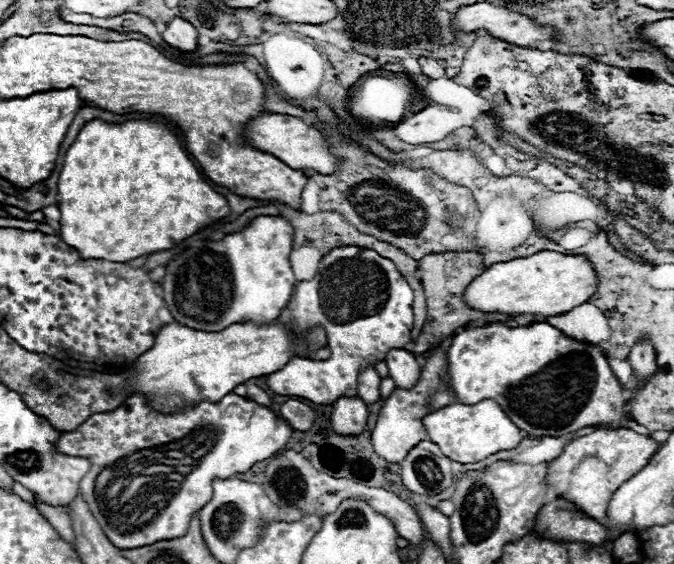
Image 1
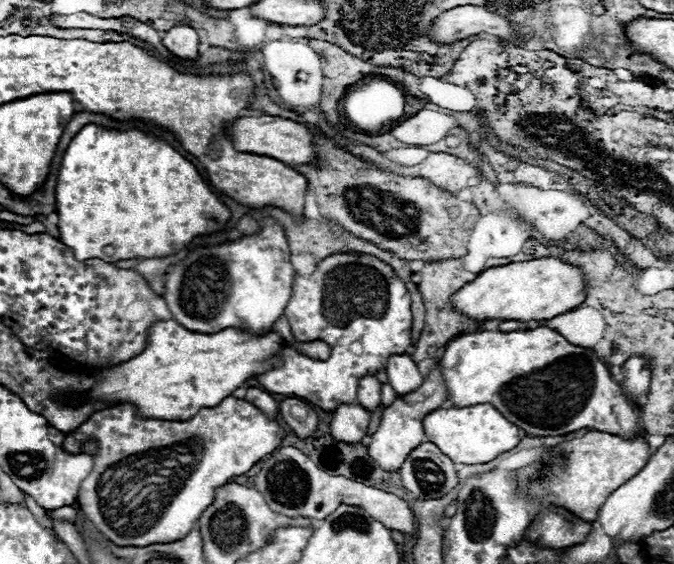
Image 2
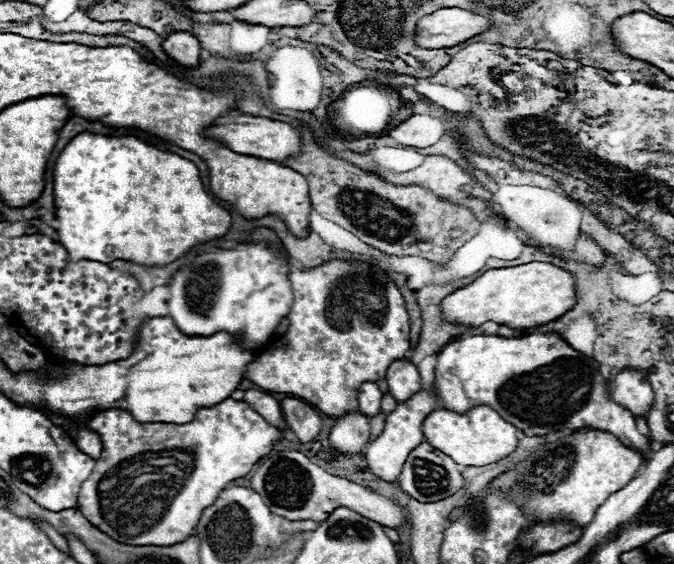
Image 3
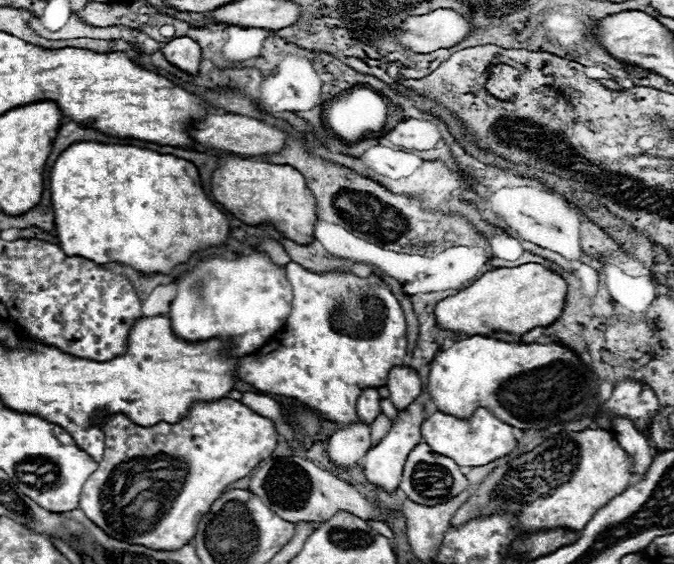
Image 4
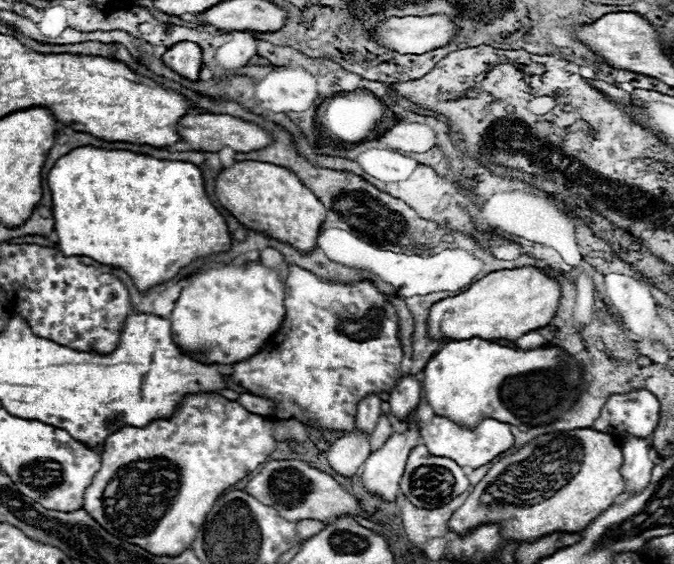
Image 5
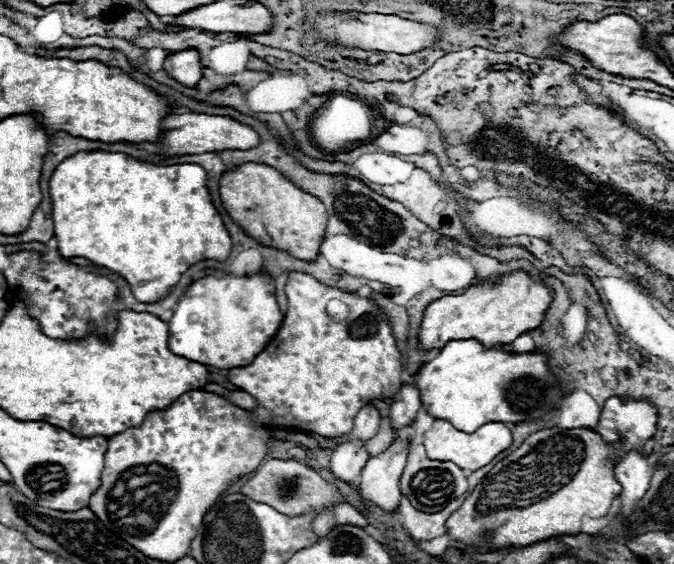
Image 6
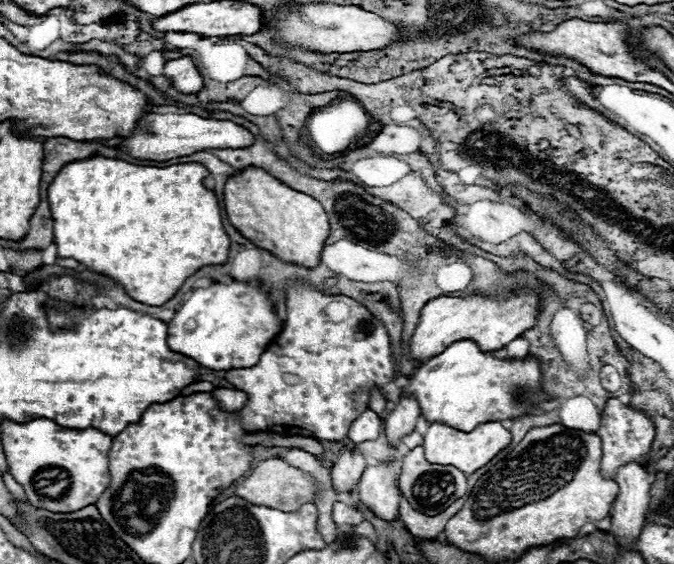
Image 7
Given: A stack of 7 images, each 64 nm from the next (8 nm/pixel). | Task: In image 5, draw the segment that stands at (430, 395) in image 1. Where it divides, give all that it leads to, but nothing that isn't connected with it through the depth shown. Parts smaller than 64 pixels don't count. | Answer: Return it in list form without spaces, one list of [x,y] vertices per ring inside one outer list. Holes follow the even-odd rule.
[[[412,414],[406,422],[408,422],[408,430],[404,434],[392,434],[380,450],[368,456],[368,460],[360,470],[364,488],[386,502],[394,502],[398,498],[400,494],[398,484],[404,474],[408,454],[420,438],[416,416]]]

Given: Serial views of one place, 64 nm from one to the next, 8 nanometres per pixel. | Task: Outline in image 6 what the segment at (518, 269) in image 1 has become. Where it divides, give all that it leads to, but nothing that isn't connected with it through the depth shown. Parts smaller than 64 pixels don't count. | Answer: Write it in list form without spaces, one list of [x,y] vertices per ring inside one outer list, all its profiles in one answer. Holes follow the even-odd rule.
[[[514,272],[496,284],[470,286],[460,296],[444,296],[426,306],[418,330],[418,348],[442,350],[450,340],[468,338],[478,340],[486,348],[510,344],[524,332],[540,326],[548,310],[548,302],[552,302],[552,290],[542,282],[532,280],[526,272]]]

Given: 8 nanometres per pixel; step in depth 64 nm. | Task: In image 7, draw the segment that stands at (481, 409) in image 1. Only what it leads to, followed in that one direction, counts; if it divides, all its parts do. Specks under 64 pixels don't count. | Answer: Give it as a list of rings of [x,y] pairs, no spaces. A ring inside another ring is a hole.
[[[500,422],[478,424],[472,432],[460,432],[444,424],[432,424],[424,436],[424,454],[428,462],[440,466],[454,466],[468,476],[474,474],[484,464],[488,464],[500,450],[504,450],[510,444],[510,440],[512,440],[510,432]]]

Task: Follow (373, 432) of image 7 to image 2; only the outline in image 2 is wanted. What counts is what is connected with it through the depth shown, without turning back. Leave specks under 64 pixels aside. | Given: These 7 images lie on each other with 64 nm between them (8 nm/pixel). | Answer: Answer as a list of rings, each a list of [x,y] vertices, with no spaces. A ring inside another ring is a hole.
[[[366,376],[366,378],[360,380],[358,402],[368,412],[372,412],[380,406],[380,382],[376,380],[376,376]]]

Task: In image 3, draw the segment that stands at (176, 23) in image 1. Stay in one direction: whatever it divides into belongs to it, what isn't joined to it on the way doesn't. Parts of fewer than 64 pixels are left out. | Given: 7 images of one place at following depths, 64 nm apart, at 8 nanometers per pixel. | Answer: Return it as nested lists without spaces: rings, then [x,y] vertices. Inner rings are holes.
[[[176,32],[176,34],[168,34],[168,38],[162,44],[164,52],[176,60],[182,66],[194,68],[198,66],[198,58],[200,58],[200,42],[190,34],[190,32]]]

